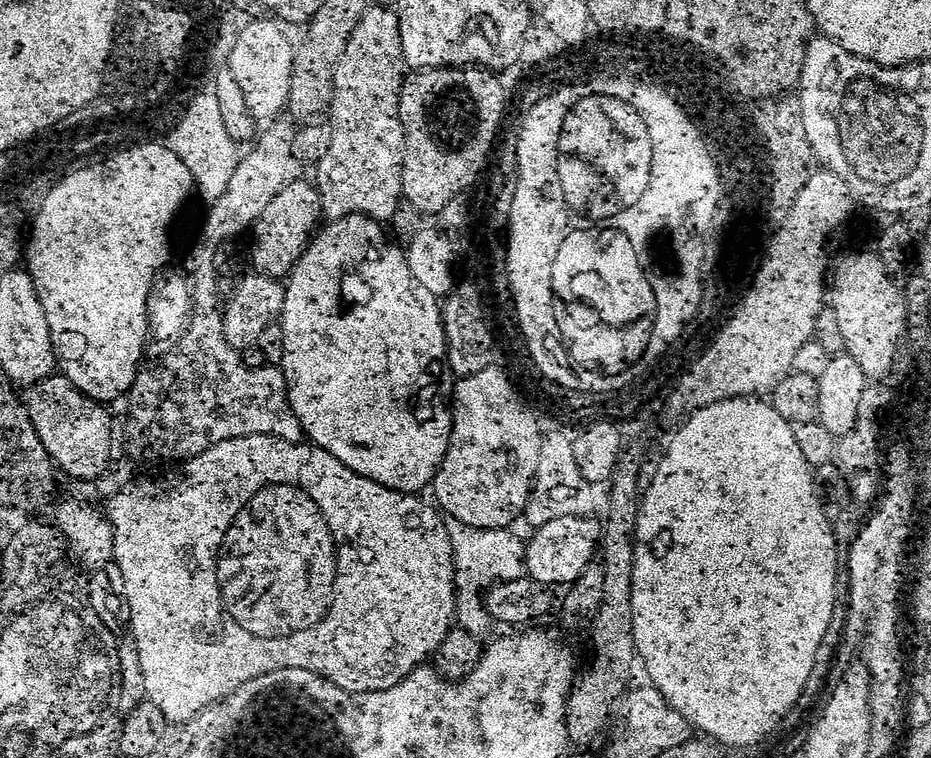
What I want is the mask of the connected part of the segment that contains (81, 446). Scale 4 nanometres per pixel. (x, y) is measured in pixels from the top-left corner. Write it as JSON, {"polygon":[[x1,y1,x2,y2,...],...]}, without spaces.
{"polygon":[[53,374,23,389,30,422,57,469,78,480,96,480,112,460,112,420,103,403,91,400,63,374]]}

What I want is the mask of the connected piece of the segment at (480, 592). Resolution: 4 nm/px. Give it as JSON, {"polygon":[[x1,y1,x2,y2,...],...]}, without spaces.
{"polygon":[[447,517,444,525,450,537,452,561,456,576,456,615,459,627,470,631,475,637,485,639,494,621,483,605,485,591,494,584,519,580,525,573,525,541,510,528,480,528,467,526,458,519]]}

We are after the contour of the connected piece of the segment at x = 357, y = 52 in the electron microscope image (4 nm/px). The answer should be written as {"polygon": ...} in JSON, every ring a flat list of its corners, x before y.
{"polygon":[[373,3,358,18,358,26,354,26,354,34,350,34,346,50,342,50,334,66,330,105,332,137,326,154,314,168,320,211,329,221,350,214,391,221,394,206,402,198,404,127,398,114,398,98,405,75,396,9]]}

